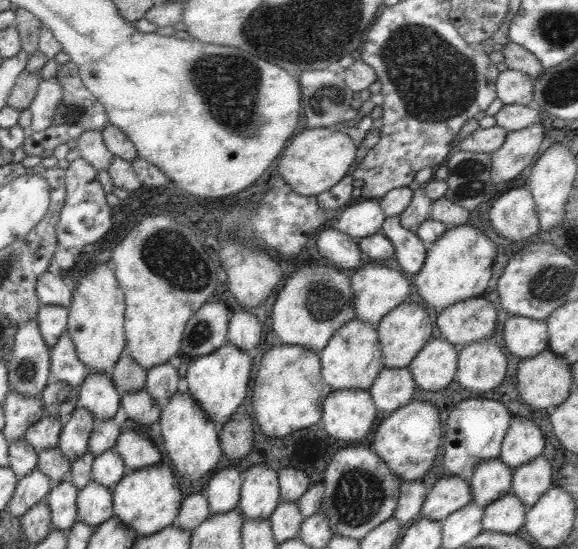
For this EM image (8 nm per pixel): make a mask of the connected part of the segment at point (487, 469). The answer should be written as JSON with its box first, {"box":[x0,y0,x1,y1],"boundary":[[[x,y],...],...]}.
{"box":[469,457,513,508],"boundary":[[[500,457],[481,462],[469,482],[473,501],[485,508],[512,493],[512,480],[513,470]]]}

